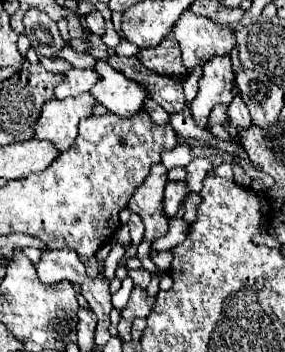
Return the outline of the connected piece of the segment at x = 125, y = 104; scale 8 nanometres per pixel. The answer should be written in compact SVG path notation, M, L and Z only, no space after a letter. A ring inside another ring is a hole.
M105 59L97 61L95 71L101 75L101 79L91 89L97 103L119 117L131 117L143 111L143 103L149 97L149 89L143 83L127 79Z

